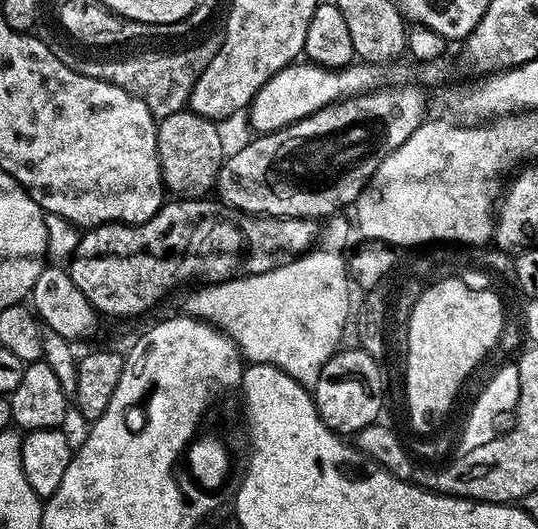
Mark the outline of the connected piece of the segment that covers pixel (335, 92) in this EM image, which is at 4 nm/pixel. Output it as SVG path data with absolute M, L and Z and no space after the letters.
M310 62L293 63L273 74L273 78L269 78L269 82L265 82L265 86L261 86L259 93L251 99L251 124L259 134L276 132L278 128L285 128L325 106L337 103L338 100L384 87L383 72L384 69L378 64L362 62L352 62L346 68L323 68Z

